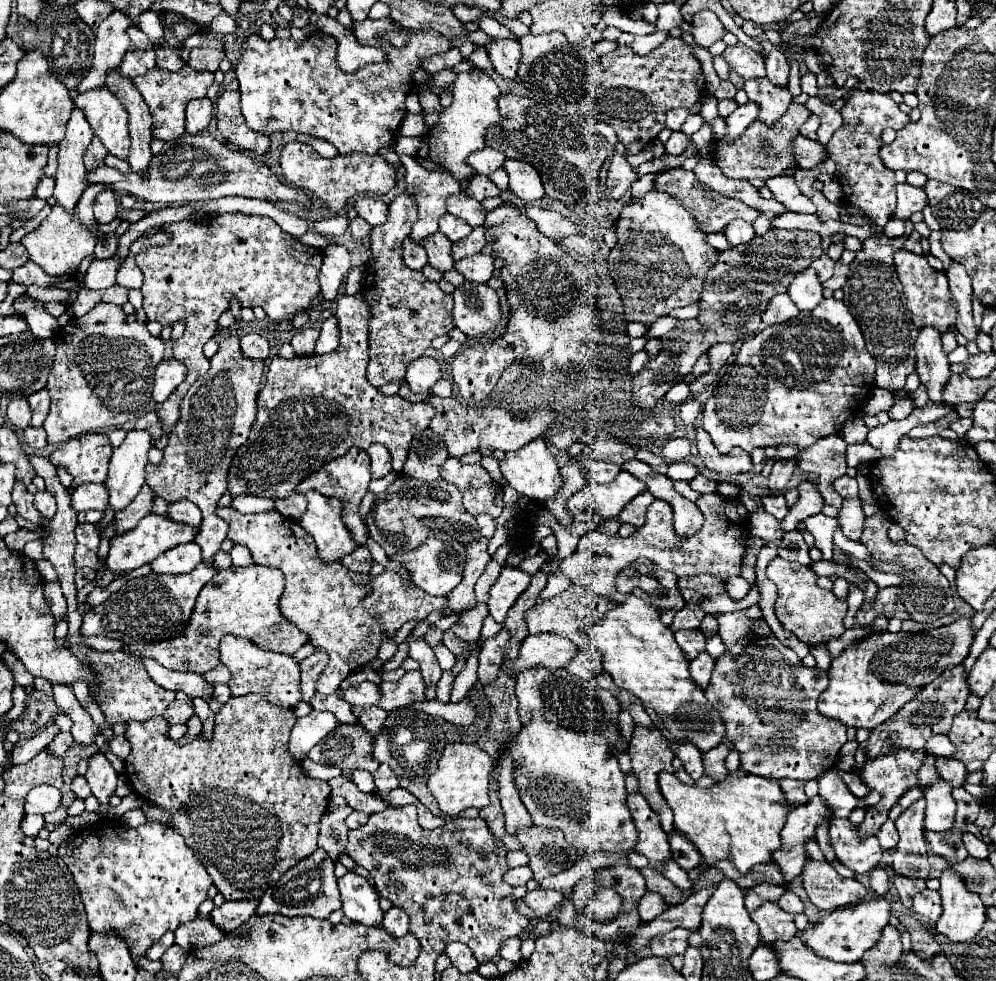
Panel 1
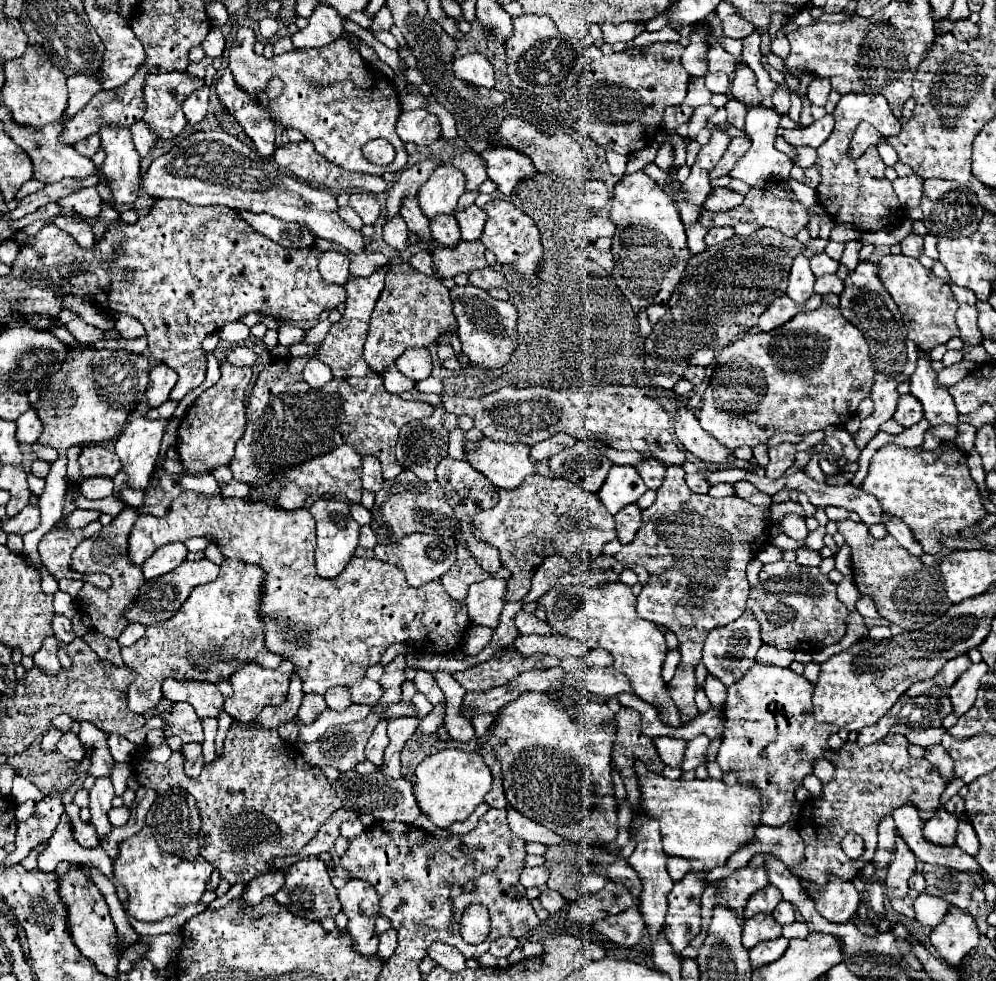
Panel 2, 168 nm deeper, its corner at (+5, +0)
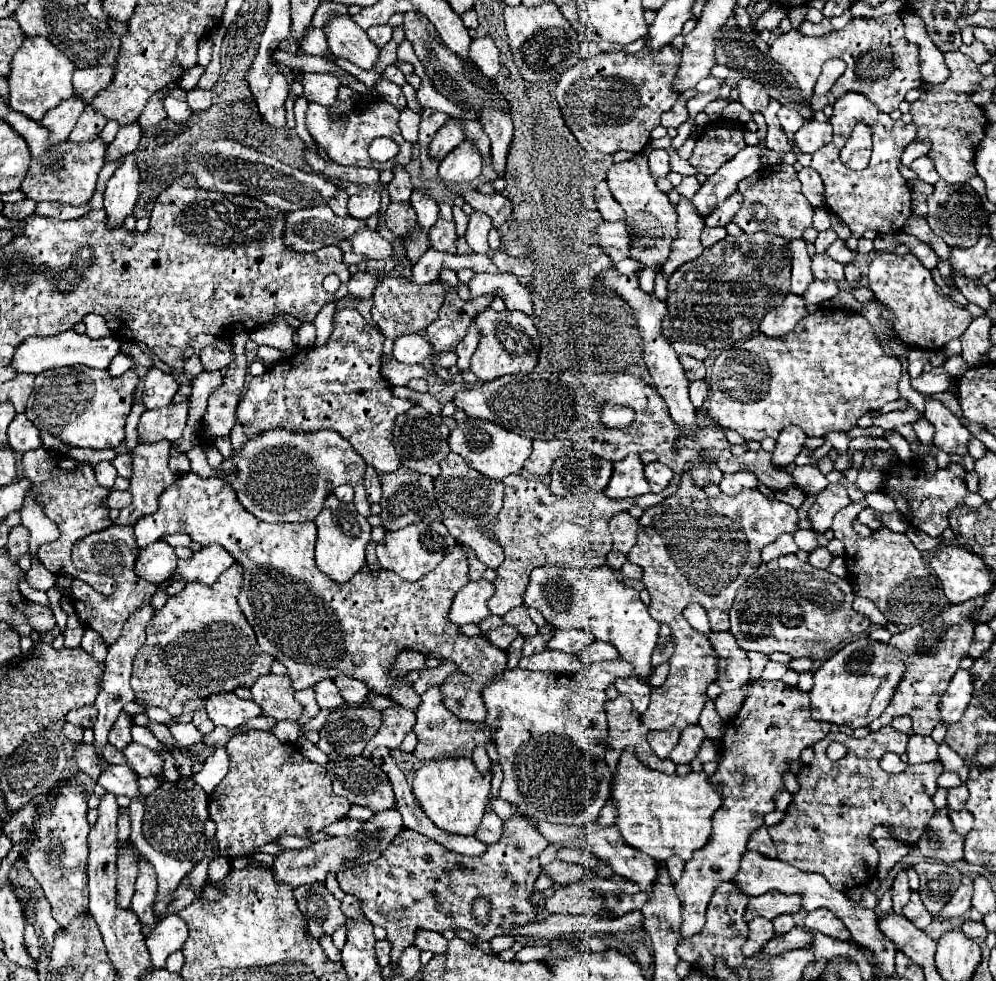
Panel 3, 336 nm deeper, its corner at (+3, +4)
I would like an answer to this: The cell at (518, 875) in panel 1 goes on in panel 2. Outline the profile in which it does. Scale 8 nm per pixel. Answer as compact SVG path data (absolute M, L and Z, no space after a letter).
M531 867L531 869L523 869L521 871L519 881L521 881L521 885L525 889L529 889L529 887L541 887L541 885L545 885L547 877L549 877L549 869L545 869L545 867Z

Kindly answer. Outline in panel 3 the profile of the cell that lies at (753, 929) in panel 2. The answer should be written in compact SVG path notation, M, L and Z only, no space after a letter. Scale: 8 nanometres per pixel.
M753 919L749 923L749 935L745 945L741 947L745 957L753 957L755 953L759 953L769 941L771 937L775 937L773 933L773 923L769 919Z

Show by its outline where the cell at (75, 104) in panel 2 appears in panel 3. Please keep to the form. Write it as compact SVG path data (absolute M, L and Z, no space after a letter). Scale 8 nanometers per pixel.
M67 99L63 101L59 107L47 111L47 115L39 121L39 125L43 125L45 129L49 129L49 143L57 145L61 141L69 139L69 133L73 131L79 115L83 113L85 103L81 99Z

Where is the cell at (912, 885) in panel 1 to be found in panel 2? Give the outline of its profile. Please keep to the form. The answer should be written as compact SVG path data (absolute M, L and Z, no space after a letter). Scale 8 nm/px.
M909 891L909 895L905 899L891 899L891 907L897 913L913 919L915 917L915 913L913 913L913 901L915 901L915 897L917 897L917 893L915 891Z

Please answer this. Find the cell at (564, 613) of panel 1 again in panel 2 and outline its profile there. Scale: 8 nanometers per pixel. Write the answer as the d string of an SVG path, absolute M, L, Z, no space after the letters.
M519 611L515 615L515 625L519 629L521 635L555 635L555 629L549 627L547 621L541 621L535 613L527 613L527 611Z

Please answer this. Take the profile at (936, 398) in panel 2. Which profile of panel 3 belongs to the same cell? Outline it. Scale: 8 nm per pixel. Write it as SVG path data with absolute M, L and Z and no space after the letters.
M927 397L927 409L925 409L927 421L935 427L933 443L945 451L945 453L955 453L955 455L967 455L967 443L973 437L961 421L939 401Z

